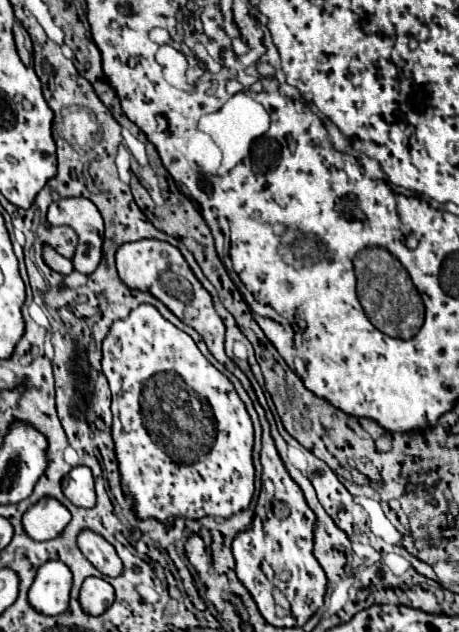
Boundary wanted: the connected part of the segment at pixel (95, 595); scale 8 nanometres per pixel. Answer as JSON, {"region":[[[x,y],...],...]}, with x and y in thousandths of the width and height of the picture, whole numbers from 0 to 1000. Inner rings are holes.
{"region":[[[187,915],[174,934],[174,959],[196,975],[227,972],[248,953],[248,930],[227,915]]]}

